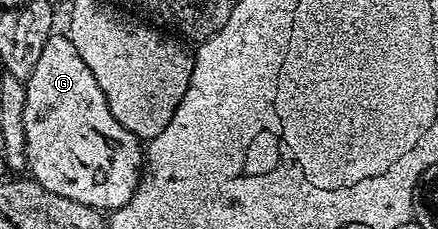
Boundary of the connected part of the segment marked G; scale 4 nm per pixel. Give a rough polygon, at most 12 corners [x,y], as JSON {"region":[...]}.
{"region":[[69,35],[29,69],[26,168],[44,190],[124,206],[144,148]]}

